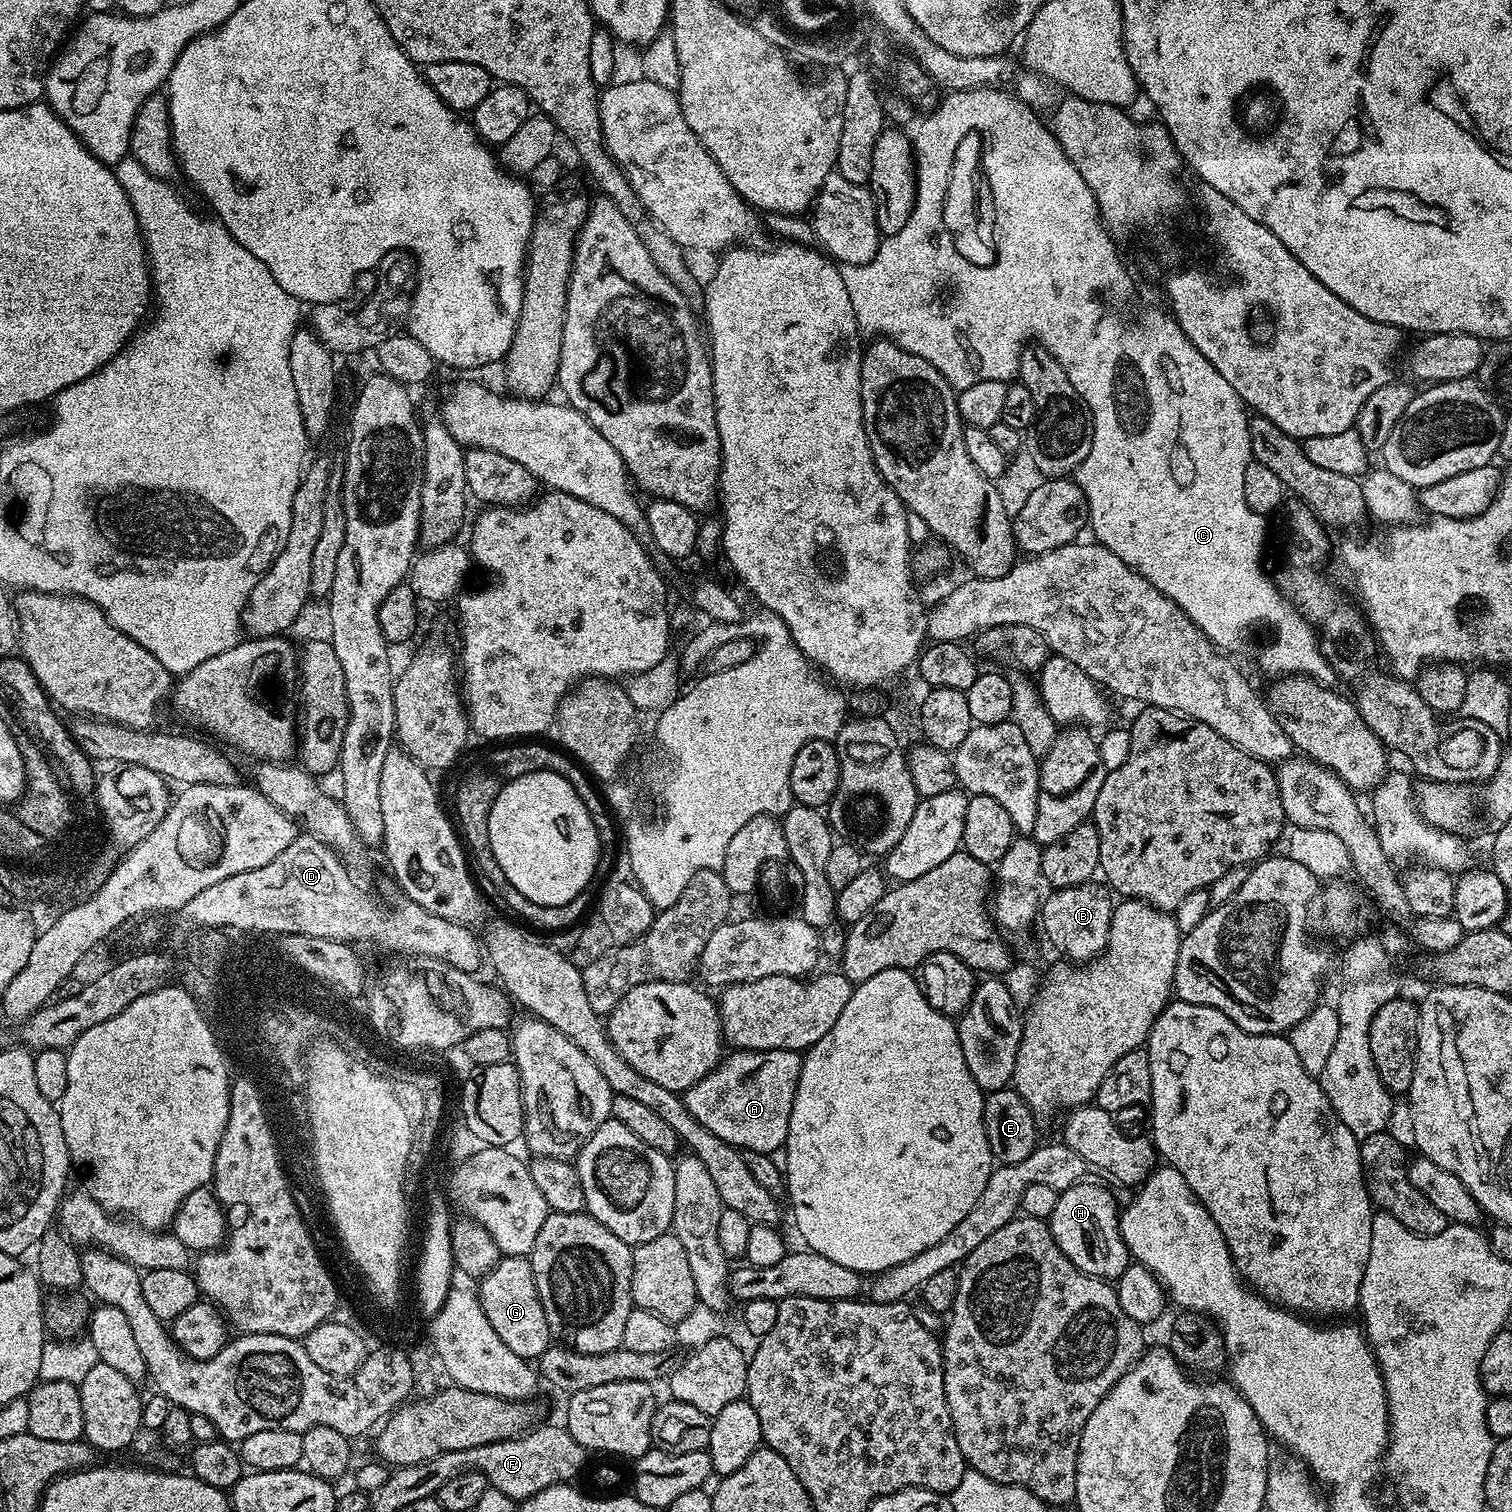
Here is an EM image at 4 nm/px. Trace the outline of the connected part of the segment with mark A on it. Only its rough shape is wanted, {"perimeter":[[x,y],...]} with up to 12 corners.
{"perimeter":[[732,1050],[682,1093],[744,1152],[787,1145],[801,1053]]}

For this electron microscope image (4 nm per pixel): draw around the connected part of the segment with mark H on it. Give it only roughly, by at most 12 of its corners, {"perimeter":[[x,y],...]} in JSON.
{"perimeter":[[1102,1185],[1060,1193],[1052,1237],[1078,1270],[1115,1282],[1130,1263]]}

